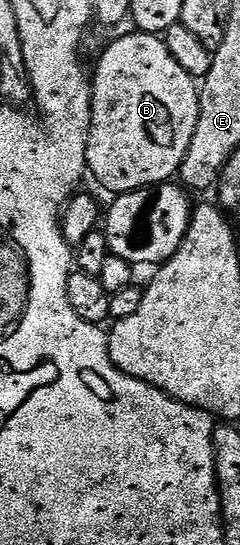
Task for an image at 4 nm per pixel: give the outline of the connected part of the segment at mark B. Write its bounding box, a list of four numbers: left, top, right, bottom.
[86,31,200,194]

